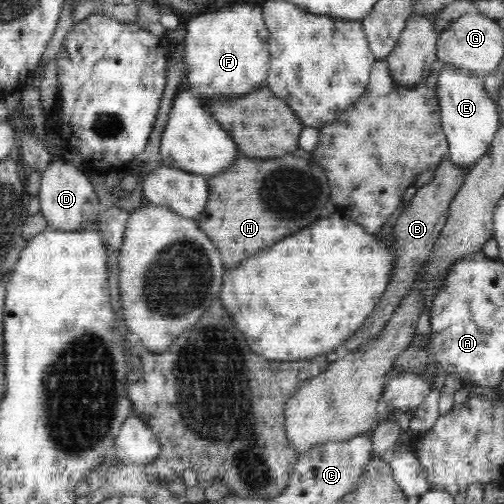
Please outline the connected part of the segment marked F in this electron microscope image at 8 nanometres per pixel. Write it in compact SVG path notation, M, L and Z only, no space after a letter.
M242 4L242 6L230 6L230 8L220 7L216 10L203 12L192 17L186 28L186 58L184 58L184 67L186 75L184 80L188 80L190 90L196 96L204 96L206 102L202 100L200 104L205 108L211 105L212 101L222 98L234 98L252 93L253 90L266 86L268 70L270 68L269 40L271 34L266 26L261 4Z

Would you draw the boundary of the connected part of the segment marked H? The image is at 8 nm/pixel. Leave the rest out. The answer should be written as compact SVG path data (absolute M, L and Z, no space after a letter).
M298 147L282 158L238 158L226 174L208 177L208 206L194 220L220 248L226 268L238 266L238 260L254 256L280 238L310 226L316 218L326 214L330 187L325 171L320 168L311 151Z

